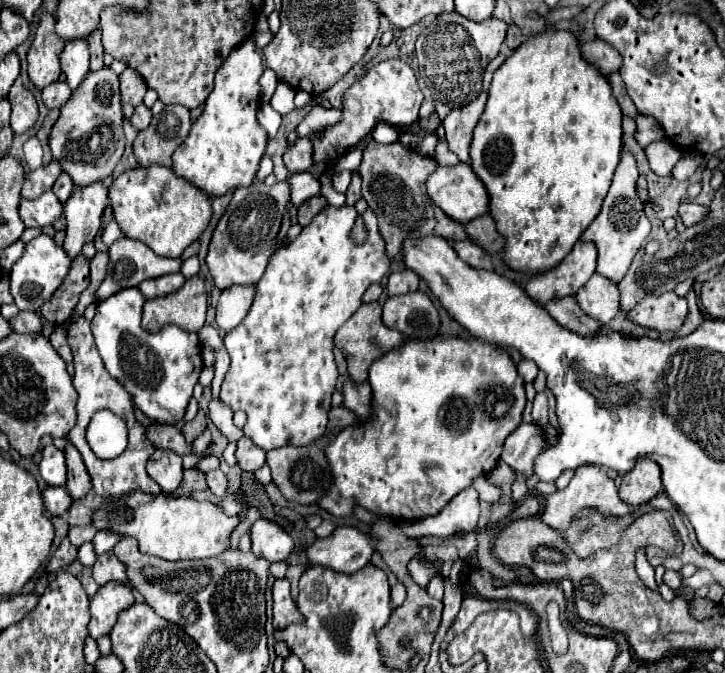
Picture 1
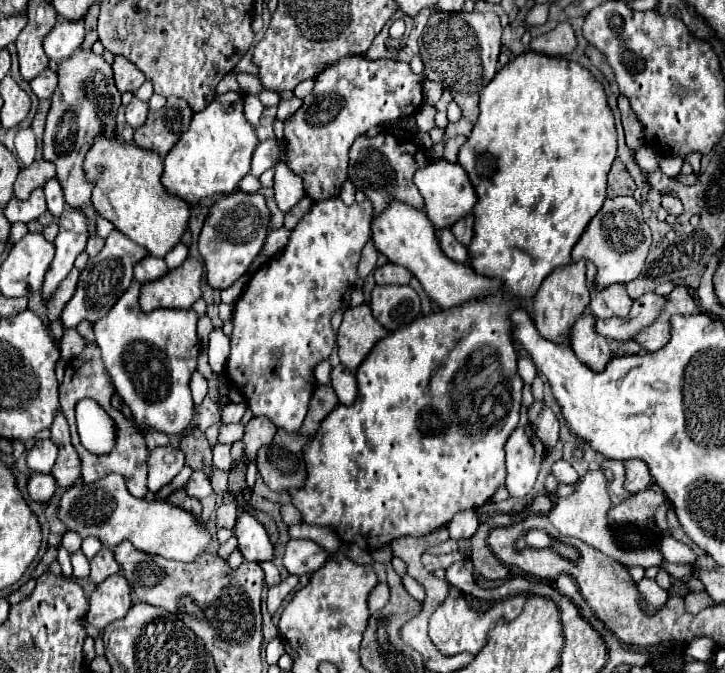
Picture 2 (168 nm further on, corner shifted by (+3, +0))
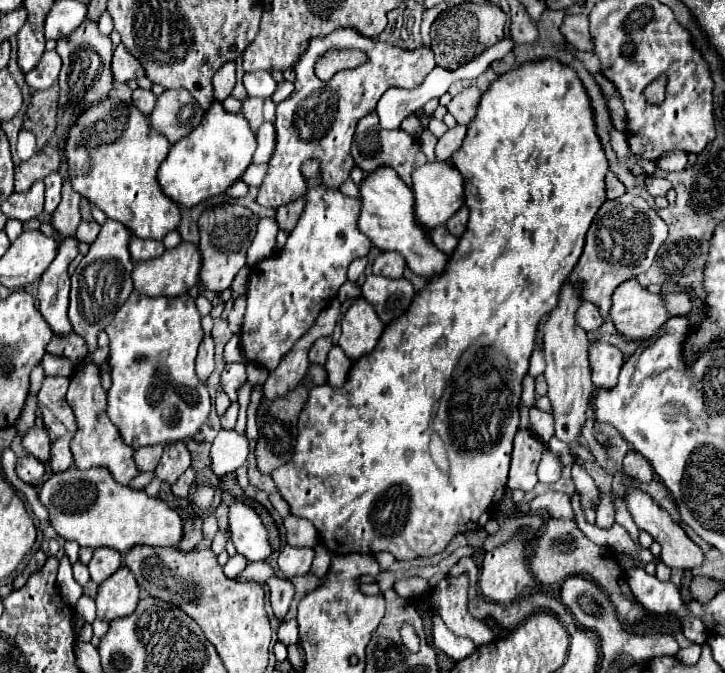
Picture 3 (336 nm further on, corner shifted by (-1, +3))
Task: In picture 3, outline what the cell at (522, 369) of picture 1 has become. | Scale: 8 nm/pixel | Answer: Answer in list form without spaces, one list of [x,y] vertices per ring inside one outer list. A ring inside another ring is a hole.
[[[535,349],[533,355],[531,355],[531,367],[529,367],[529,375],[537,377],[545,371],[545,357],[543,357],[543,351],[541,349]]]

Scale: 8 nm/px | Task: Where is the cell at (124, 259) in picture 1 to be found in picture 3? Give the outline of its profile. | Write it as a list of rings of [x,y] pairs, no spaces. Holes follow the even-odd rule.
[[[107,219],[101,225],[97,239],[91,243],[89,253],[81,259],[75,273],[71,275],[69,319],[73,323],[75,333],[87,341],[89,351],[97,349],[99,331],[109,325],[109,321],[117,313],[117,307],[121,307],[121,303],[125,303],[125,299],[133,291],[133,261],[129,255],[129,237],[131,233],[125,229],[125,225]]]

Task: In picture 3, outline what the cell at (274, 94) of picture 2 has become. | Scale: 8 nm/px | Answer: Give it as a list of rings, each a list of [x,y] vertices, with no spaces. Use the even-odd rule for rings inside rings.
[[[251,71],[251,73],[245,73],[243,77],[243,85],[247,89],[247,93],[251,97],[271,97],[273,91],[275,91],[275,79],[271,77],[269,71]]]

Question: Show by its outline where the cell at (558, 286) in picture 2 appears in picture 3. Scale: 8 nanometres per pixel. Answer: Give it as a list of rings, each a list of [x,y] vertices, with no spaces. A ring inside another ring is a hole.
[[[565,283],[559,295],[557,307],[551,311],[549,321],[545,323],[545,337],[543,337],[543,351],[547,359],[547,385],[549,385],[549,401],[555,417],[555,437],[561,439],[563,443],[573,443],[587,419],[587,409],[589,409],[589,397],[593,393],[593,383],[591,383],[591,371],[589,371],[589,359],[587,359],[587,349],[589,349],[589,339],[587,333],[577,327],[575,321],[575,311],[577,303],[581,297],[577,295],[577,289],[571,283]]]

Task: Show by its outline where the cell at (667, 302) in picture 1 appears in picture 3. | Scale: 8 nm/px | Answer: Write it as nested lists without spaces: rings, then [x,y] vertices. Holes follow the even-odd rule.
[[[581,301],[577,313],[575,313],[575,319],[579,323],[579,327],[583,327],[585,331],[597,331],[601,325],[603,325],[603,319],[597,311],[597,307],[593,307],[593,303],[589,301]]]

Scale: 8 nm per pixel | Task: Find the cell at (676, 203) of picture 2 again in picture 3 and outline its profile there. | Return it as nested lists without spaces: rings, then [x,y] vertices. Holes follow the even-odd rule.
[[[647,175],[647,177],[645,177],[645,187],[647,187],[649,195],[653,195],[653,197],[659,197],[659,195],[661,195],[661,197],[665,197],[667,191],[671,189],[671,183],[669,183],[667,179]]]

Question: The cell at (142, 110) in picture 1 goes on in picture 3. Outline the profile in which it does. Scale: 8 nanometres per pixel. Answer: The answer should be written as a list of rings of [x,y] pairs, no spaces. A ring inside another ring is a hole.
[[[137,87],[137,89],[133,91],[133,103],[137,103],[137,107],[139,107],[141,111],[145,111],[147,115],[153,111],[155,101],[157,101],[157,97],[153,95],[153,91],[147,91],[147,89],[141,89],[141,87]]]

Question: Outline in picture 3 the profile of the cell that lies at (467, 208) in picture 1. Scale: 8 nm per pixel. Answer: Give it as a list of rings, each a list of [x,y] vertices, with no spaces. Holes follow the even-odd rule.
[[[425,163],[413,171],[411,179],[413,179],[413,199],[415,199],[413,211],[417,215],[417,221],[425,229],[443,225],[465,203],[463,201],[465,199],[463,179],[457,173],[457,169],[451,167],[449,163]]]

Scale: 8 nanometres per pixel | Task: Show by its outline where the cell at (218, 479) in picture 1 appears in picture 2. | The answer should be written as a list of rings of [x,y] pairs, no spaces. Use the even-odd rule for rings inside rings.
[[[193,472],[185,490],[187,490],[189,496],[195,496],[195,498],[201,500],[201,498],[205,498],[213,492],[213,486],[211,486],[211,480],[203,472]]]

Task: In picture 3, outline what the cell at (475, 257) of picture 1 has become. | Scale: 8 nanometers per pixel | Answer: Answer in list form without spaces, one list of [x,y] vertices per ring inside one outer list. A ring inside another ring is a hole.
[[[439,225],[439,227],[431,229],[431,231],[429,231],[429,237],[431,237],[433,245],[435,245],[439,251],[443,251],[445,255],[451,255],[453,249],[457,247],[457,237],[453,237],[453,235],[447,231],[445,225]]]

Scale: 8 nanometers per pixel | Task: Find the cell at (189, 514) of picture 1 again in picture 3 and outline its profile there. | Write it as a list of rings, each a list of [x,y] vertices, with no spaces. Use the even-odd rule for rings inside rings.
[[[93,467],[93,469],[67,469],[63,473],[53,473],[49,479],[41,483],[39,489],[39,501],[47,507],[49,513],[49,523],[57,531],[59,537],[67,541],[77,541],[79,547],[111,547],[125,555],[129,549],[135,545],[151,545],[151,547],[177,547],[183,535],[183,521],[177,511],[167,507],[161,499],[149,497],[145,491],[133,491],[125,485],[119,485],[109,471],[103,467]]]

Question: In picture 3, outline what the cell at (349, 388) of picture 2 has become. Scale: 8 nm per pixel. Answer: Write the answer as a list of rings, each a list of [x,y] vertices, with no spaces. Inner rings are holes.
[[[333,345],[329,355],[327,355],[327,383],[333,387],[341,387],[341,383],[345,383],[347,373],[351,367],[351,359],[343,353],[343,349],[339,345]]]

